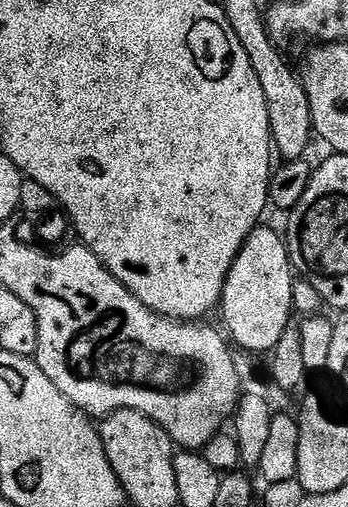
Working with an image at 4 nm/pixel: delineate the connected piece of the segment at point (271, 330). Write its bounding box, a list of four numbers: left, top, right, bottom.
[220,227,296,354]

